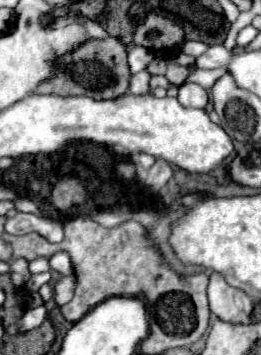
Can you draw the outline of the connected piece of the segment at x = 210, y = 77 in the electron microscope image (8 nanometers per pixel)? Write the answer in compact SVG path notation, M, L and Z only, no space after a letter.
M194 68L192 73L187 77L185 82L194 82L200 84L206 90L210 90L215 81L223 75L223 70L207 70Z

